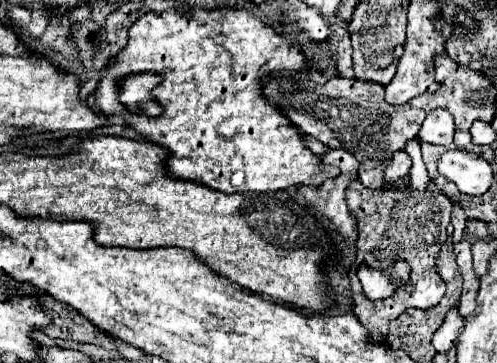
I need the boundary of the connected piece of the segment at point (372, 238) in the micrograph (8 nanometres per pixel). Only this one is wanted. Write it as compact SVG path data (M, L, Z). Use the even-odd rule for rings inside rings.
M351 180L347 188L347 206L351 216L357 222L357 254L355 262L347 272L347 278L351 282L353 292L353 314L357 320L369 330L369 340L383 344L387 338L387 324L403 314L407 308L433 308L439 304L439 300L445 294L445 282L435 272L435 256L439 254L439 248L443 240L447 238L447 226L451 222L451 200L433 190L369 190L359 180ZM403 258L411 264L411 278L405 286L399 286L399 290L389 296L387 300L367 300L363 296L363 290L359 290L359 282L355 276L355 268L365 262L375 268L387 268L393 260Z

